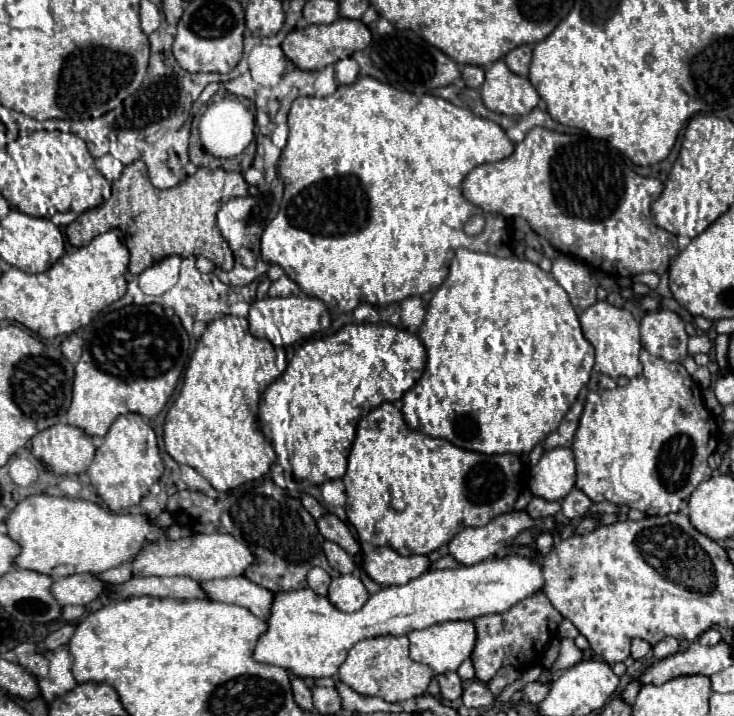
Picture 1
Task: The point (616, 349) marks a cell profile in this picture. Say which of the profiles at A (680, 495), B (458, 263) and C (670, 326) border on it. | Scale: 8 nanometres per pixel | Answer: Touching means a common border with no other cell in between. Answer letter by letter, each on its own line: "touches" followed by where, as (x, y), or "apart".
A: touches (641, 364)
B: touches (590, 343)
C: touches (640, 335)

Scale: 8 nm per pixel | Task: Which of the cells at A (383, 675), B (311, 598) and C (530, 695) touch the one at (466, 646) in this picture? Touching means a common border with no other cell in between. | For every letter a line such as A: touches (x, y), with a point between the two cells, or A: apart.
A: touches (416, 660)
B: touches (437, 623)
C: apart

